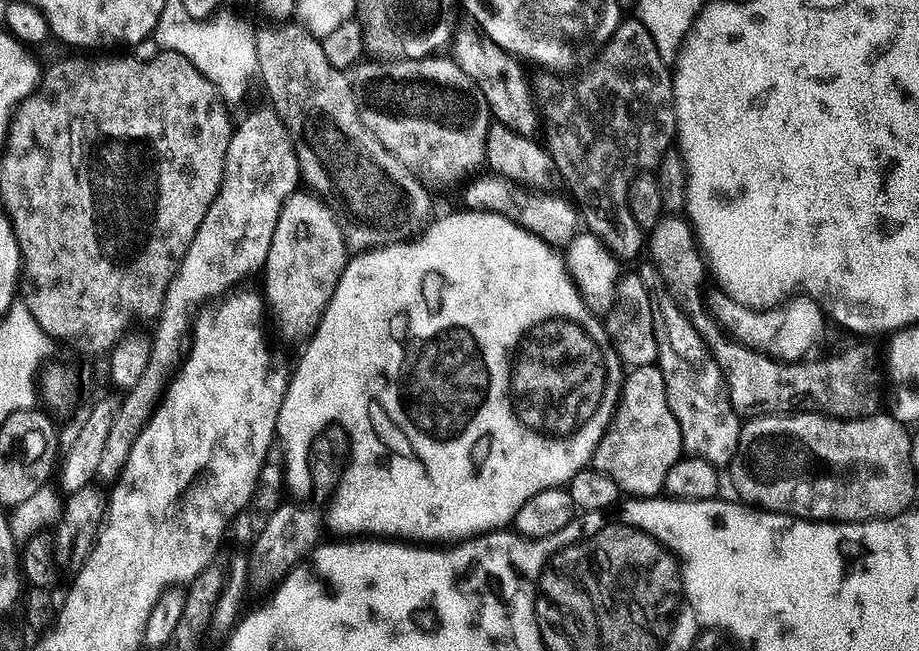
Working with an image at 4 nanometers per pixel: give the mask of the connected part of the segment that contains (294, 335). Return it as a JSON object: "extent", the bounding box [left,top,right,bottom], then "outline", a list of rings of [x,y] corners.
{"extent":[262,191,349,340],"outline":[[[311,191],[293,192],[280,211],[278,226],[274,226],[270,254],[262,272],[262,296],[270,316],[276,319],[276,328],[282,339],[311,340],[349,259],[340,224],[328,205]]]}

